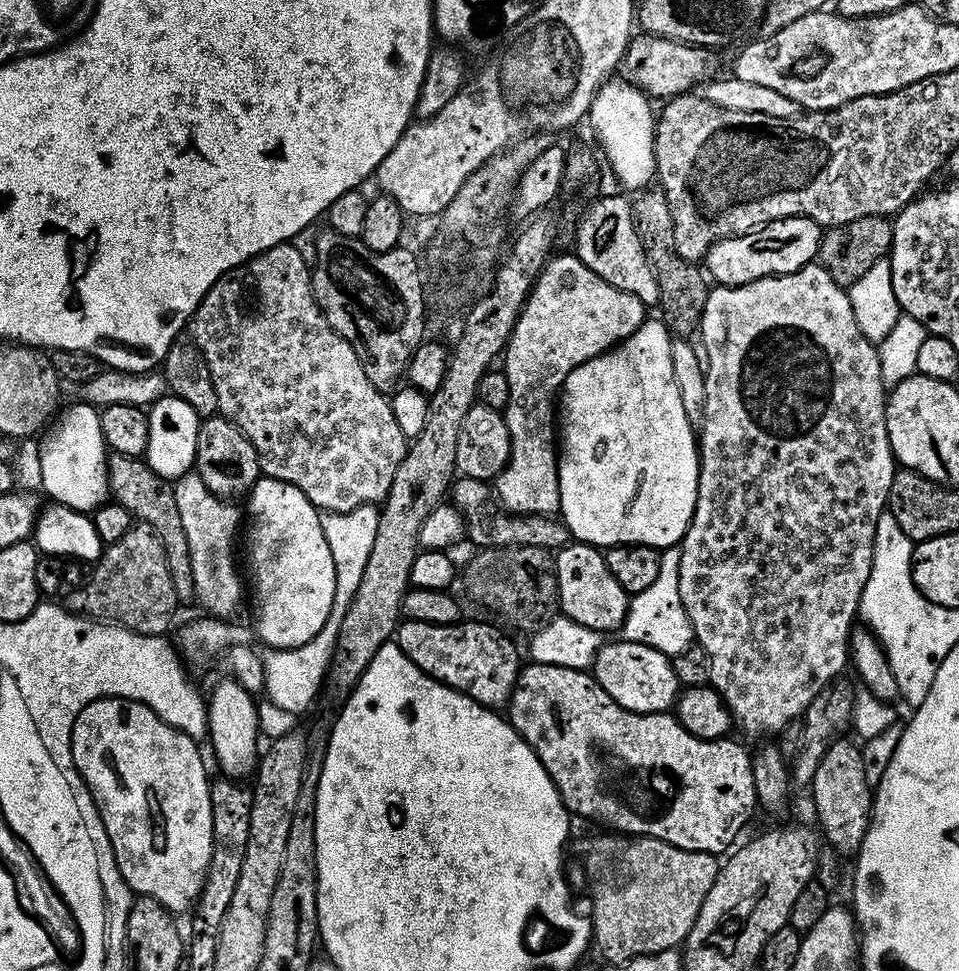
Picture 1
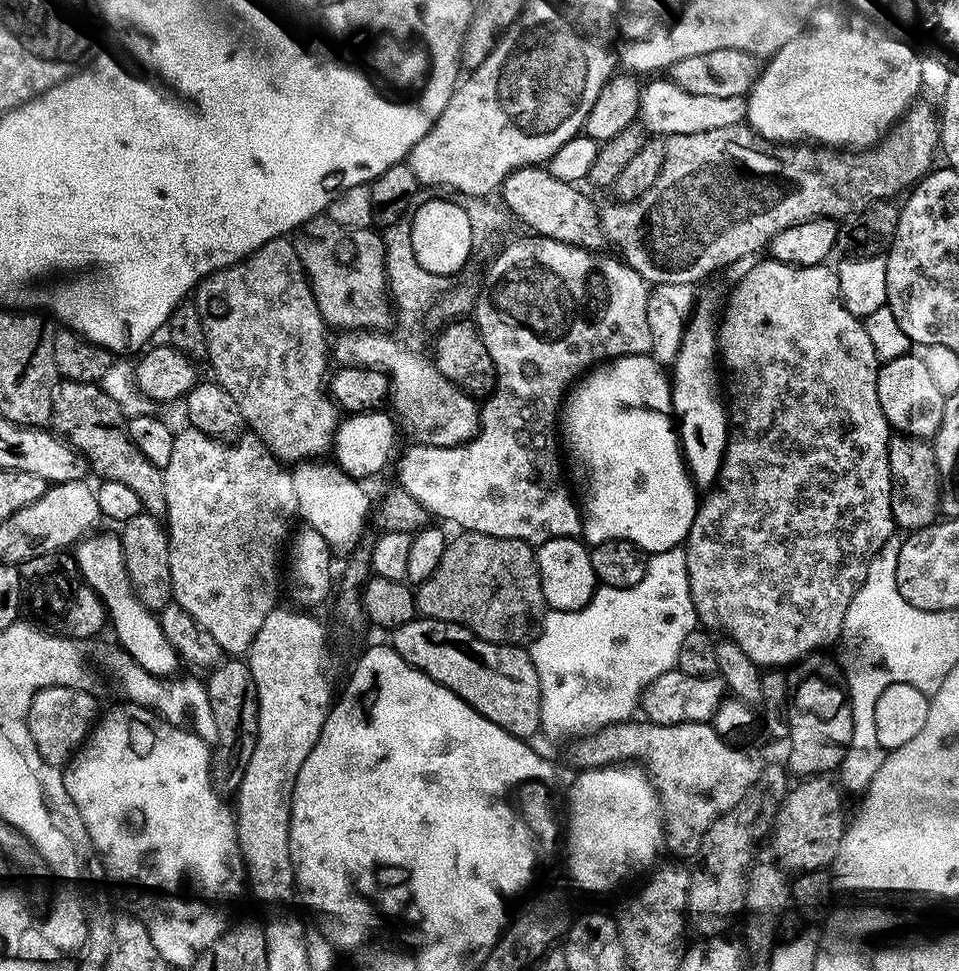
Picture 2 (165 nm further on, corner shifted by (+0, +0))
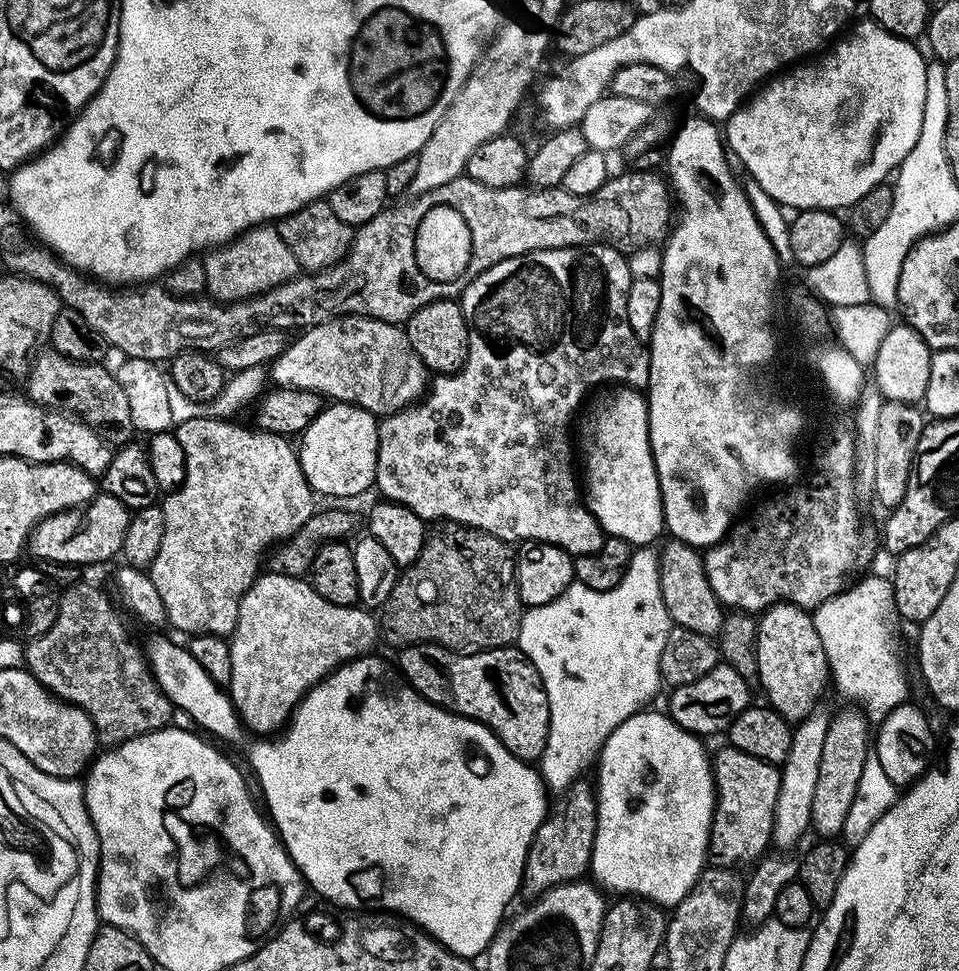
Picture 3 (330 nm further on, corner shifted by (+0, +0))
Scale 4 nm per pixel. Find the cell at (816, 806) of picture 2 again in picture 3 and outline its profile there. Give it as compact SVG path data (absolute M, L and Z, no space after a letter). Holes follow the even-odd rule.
M846 707L829 719L825 745L822 746L817 789L814 790L811 807L813 831L817 831L822 838L834 838L843 833L846 815L850 812L865 760L870 754L872 733L868 730L870 724L867 717L859 707Z

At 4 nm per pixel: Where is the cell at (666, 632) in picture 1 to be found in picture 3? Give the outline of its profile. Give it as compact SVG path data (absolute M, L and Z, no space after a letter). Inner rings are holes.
M640 546L632 553L628 572L610 590L590 590L590 586L574 582L558 598L537 608L528 608L520 620L516 644L520 652L538 670L546 690L550 718L548 737L538 761L538 771L545 789L552 794L564 794L588 767L593 767L606 738L626 718L641 711L662 688L660 663L666 638L674 627L660 589L660 558L648 546Z

